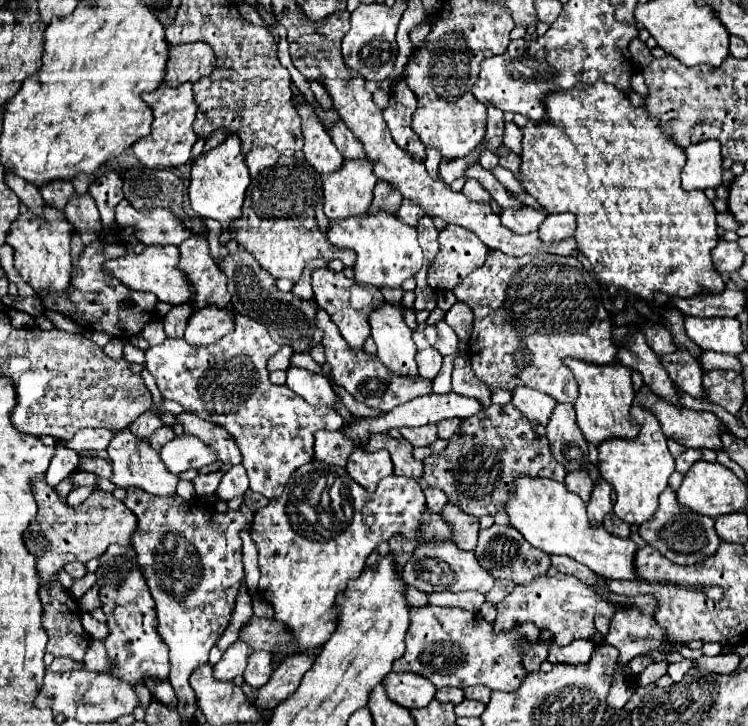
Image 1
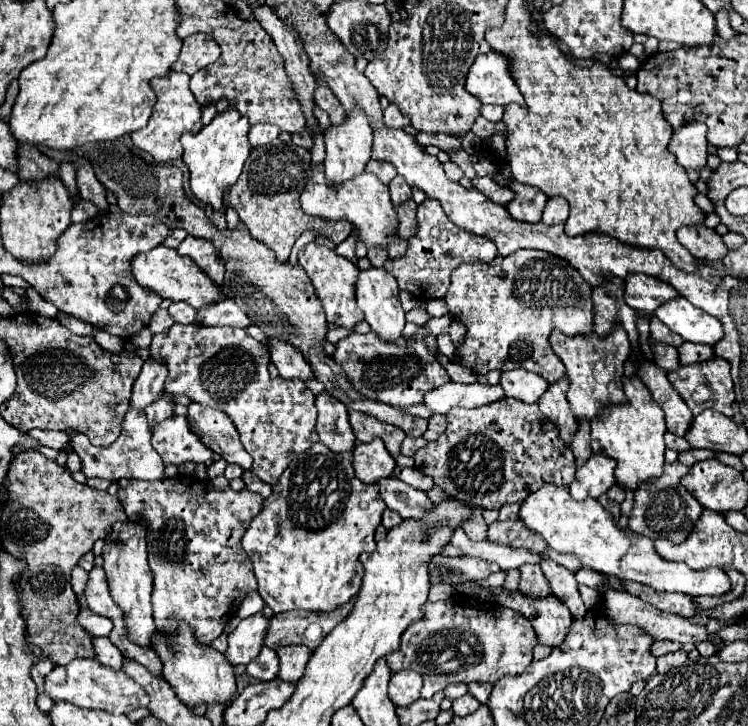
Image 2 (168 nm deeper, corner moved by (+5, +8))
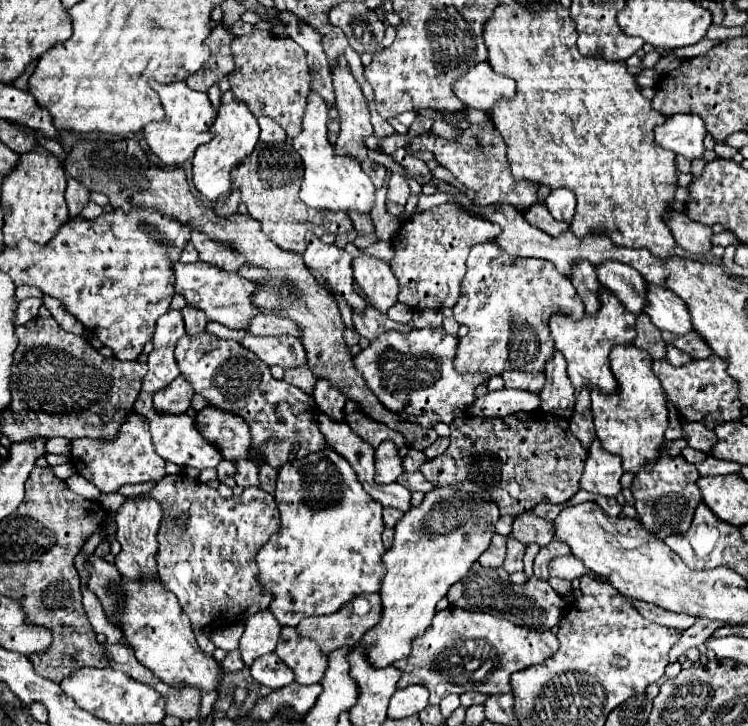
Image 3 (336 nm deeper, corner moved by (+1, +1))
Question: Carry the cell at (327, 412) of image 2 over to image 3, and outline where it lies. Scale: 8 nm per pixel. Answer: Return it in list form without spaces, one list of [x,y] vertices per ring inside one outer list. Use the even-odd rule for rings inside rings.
[[[320,379],[316,389],[314,389],[314,399],[316,405],[322,413],[326,413],[330,419],[334,419],[336,423],[344,423],[344,405],[346,405],[346,397],[342,397],[342,393],[338,393],[334,387],[330,387],[328,381]]]

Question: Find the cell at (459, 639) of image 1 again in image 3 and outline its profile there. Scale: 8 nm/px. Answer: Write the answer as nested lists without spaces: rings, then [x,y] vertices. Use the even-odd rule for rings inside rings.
[[[448,607],[434,615],[430,627],[422,637],[414,639],[410,657],[394,661],[392,665],[402,671],[402,677],[398,681],[400,689],[414,683],[424,685],[430,691],[430,705],[438,705],[450,693],[508,693],[512,673],[538,665],[556,651],[558,639],[556,635],[552,635],[552,631],[538,633],[490,613]]]

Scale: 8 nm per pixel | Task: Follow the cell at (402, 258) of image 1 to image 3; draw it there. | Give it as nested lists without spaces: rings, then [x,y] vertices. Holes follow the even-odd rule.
[[[310,91],[308,107],[302,119],[302,133],[292,141],[294,149],[300,153],[304,161],[304,183],[300,189],[300,199],[312,209],[370,213],[376,201],[376,187],[372,179],[362,171],[356,159],[334,155],[334,147],[328,143],[326,137],[326,119],[328,119],[328,107],[316,93]]]

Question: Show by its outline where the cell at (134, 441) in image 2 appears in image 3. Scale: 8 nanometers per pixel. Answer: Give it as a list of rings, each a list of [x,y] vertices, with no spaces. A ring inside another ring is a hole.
[[[130,413],[122,431],[116,439],[96,441],[96,439],[74,439],[72,441],[72,463],[76,471],[94,483],[102,493],[114,493],[126,483],[146,483],[160,481],[166,475],[166,461],[154,451],[150,431],[146,427],[146,419],[142,415]]]

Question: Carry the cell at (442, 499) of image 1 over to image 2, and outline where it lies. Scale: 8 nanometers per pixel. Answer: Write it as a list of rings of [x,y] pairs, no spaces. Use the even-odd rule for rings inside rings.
[[[396,466],[392,476],[396,476],[398,480],[402,480],[402,482],[406,482],[406,484],[418,488],[418,490],[424,490],[424,492],[434,486],[434,482],[430,480],[430,476],[422,474],[418,468],[402,468],[402,466]]]

